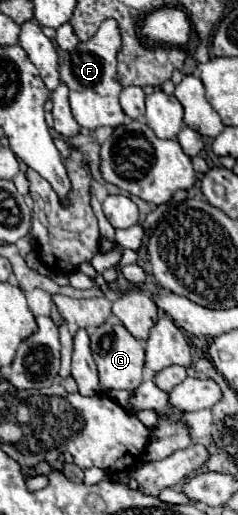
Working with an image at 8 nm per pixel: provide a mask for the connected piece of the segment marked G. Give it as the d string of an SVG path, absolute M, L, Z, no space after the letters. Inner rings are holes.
M109 317L101 327L93 329L91 351L99 369L101 389L135 389L143 379L143 363L145 363L145 347L121 325L119 319Z

